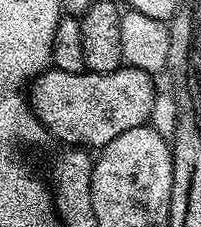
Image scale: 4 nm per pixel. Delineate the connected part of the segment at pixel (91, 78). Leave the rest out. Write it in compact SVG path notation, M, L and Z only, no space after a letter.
M53 67L45 69L28 85L28 100L38 121L46 128L51 138L55 137L66 147L81 147L87 151L102 150L112 139L134 127L147 124L154 115L155 78L142 69L123 67L107 73L73 73Z

